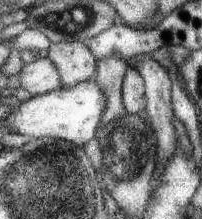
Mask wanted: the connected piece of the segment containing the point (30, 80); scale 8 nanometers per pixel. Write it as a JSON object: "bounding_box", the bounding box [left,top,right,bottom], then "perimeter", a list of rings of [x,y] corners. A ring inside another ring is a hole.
{"bounding_box":[18,57,61,95],"perimeter":[[[48,57],[25,63],[18,74],[20,86],[33,95],[42,95],[61,86],[58,68]]]}

